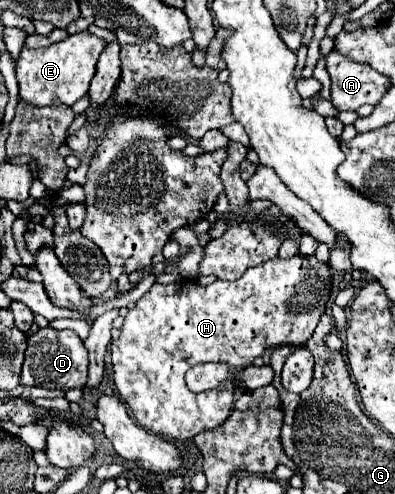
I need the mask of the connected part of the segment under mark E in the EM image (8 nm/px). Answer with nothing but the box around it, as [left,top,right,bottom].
[17,32,105,106]

